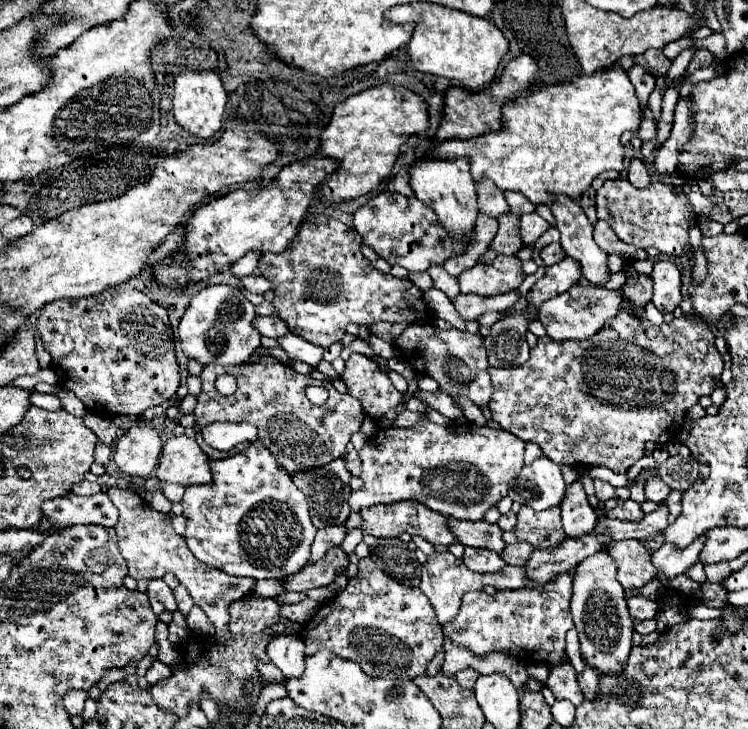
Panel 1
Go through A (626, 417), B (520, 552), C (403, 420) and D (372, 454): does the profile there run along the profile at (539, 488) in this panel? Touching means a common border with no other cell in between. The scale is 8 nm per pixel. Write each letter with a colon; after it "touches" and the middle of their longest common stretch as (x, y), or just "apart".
A: touches (553, 461)
B: apart
C: apart
D: touches (513, 478)

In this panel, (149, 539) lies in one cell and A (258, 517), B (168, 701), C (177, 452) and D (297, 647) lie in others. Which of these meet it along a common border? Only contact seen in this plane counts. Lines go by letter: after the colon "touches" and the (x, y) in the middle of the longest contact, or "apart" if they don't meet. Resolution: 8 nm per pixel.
A: touches (214, 566)
B: touches (229, 620)
C: apart
D: apart

